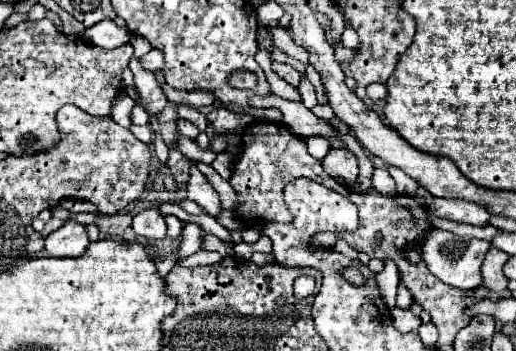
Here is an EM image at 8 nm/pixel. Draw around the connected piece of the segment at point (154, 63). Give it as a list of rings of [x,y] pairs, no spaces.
[[[152,48],[140,60],[144,60],[144,68],[148,68],[148,70],[160,70],[160,68],[164,68],[164,52],[158,52],[156,48]]]

